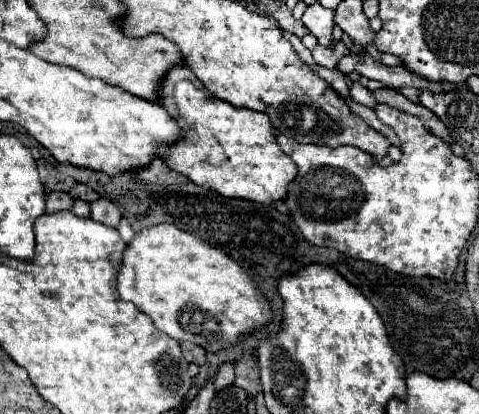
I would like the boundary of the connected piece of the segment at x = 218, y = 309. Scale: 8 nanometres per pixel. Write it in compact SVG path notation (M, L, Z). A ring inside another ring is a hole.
M171 223L151 225L135 233L119 263L117 293L149 315L159 331L211 351L235 343L239 335L271 319L261 291L231 257Z

